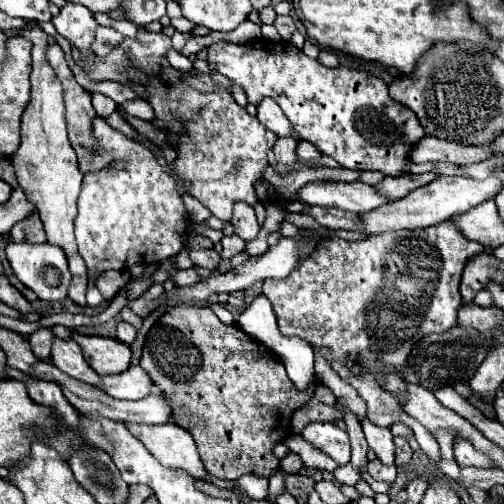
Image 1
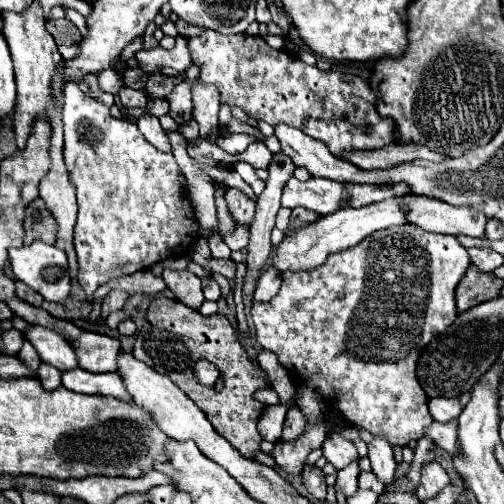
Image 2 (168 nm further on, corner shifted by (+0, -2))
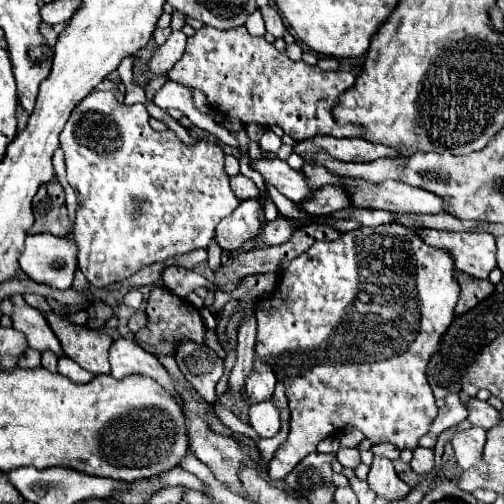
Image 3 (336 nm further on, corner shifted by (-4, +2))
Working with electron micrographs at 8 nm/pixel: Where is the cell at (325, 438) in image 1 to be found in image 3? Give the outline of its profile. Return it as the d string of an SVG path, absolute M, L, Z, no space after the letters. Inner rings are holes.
M340 448L336 452L338 456L338 462L344 466L344 468L356 468L360 464L360 452L356 448Z

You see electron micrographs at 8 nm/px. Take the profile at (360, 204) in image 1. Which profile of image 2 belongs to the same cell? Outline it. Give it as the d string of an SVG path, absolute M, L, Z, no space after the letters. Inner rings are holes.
M290 178L282 192L282 206L284 208L310 208L322 216L338 212L348 204L350 196L346 196L344 184L334 182L328 178L310 178L300 182Z

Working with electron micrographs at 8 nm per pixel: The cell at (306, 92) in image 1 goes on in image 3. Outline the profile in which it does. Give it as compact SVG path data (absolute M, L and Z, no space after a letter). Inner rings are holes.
M204 26L188 38L184 56L168 70L168 80L206 94L210 106L226 118L238 118L244 126L260 124L264 128L280 126L296 142L326 134L336 138L354 138L362 128L354 124L338 124L332 118L332 106L338 96L354 86L350 72L324 72L306 62L292 62L264 38L250 36L248 30L218 30Z

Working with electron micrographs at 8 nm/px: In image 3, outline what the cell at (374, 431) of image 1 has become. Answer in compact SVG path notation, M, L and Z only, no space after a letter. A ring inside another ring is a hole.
M374 458L372 466L370 466L370 474L368 474L368 486L372 492L376 492L376 496L384 498L384 500L396 500L396 498L404 498L410 492L410 486L406 482L402 482L392 466L392 460L388 458Z

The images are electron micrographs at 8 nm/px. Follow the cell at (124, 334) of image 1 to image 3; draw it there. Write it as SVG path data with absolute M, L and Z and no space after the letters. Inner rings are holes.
M136 310L136 312L132 314L132 318L128 320L128 328L136 334L140 328L144 328L144 326L146 326L146 322L148 322L146 314L144 314L144 312L140 312L140 310Z

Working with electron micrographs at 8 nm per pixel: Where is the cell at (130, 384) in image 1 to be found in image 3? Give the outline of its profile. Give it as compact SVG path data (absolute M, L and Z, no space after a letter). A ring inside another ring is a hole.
M62 356L62 358L58 360L58 374L66 376L68 380L72 380L72 382L76 382L76 384L86 384L86 382L90 382L90 380L94 378L90 372L82 370L74 360L70 360L70 358L66 358L66 356Z

